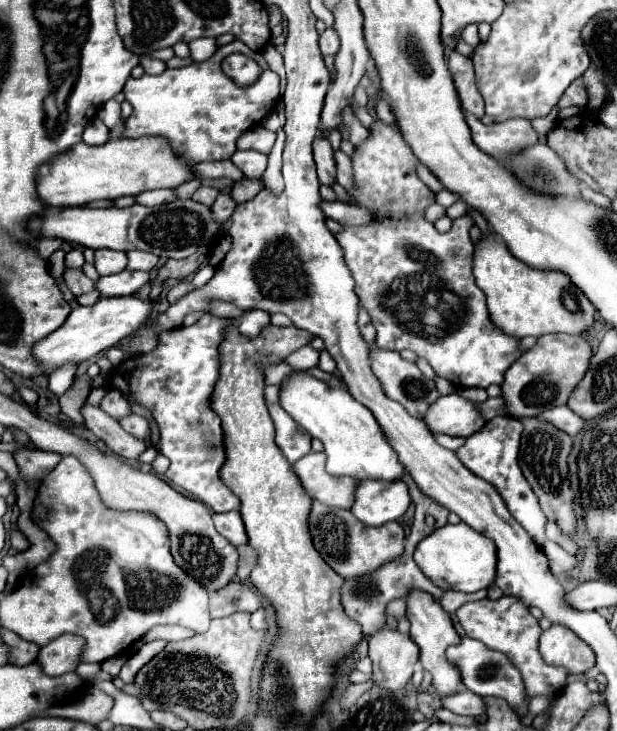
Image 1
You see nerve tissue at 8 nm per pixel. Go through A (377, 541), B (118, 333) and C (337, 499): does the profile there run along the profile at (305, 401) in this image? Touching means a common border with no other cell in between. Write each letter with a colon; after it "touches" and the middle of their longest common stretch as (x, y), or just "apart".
A: apart
B: apart
C: touches (337, 475)

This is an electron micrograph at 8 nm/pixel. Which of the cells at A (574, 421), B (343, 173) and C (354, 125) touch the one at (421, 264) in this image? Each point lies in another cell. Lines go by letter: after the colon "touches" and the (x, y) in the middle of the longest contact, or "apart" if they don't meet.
A: apart
B: touches (353, 175)
C: touches (364, 141)

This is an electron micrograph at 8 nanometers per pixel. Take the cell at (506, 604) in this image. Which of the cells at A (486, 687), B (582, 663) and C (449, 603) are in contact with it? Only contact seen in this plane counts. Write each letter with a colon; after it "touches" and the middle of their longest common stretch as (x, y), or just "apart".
A: touches (508, 660)
B: touches (546, 662)
C: touches (467, 602)

